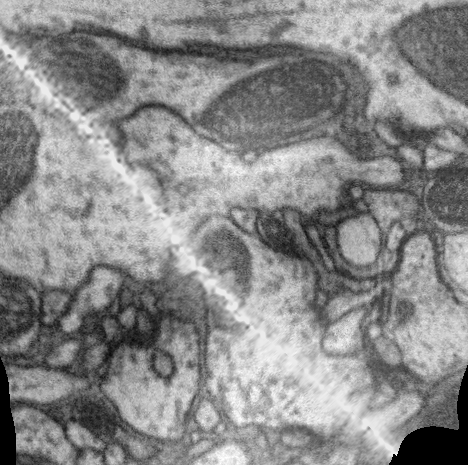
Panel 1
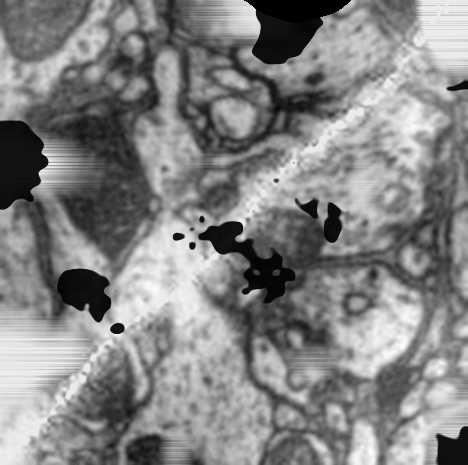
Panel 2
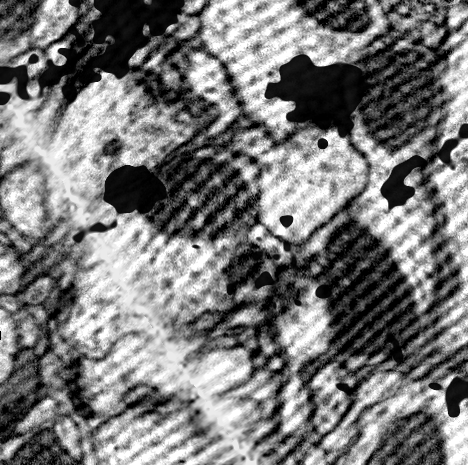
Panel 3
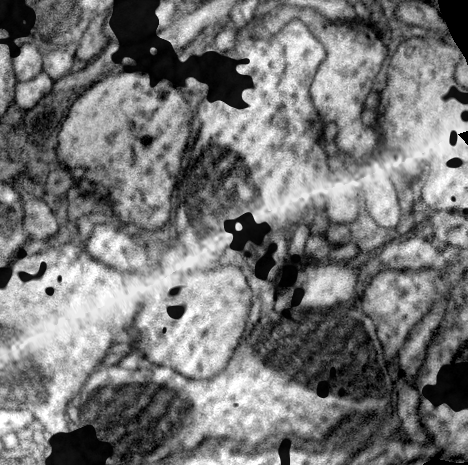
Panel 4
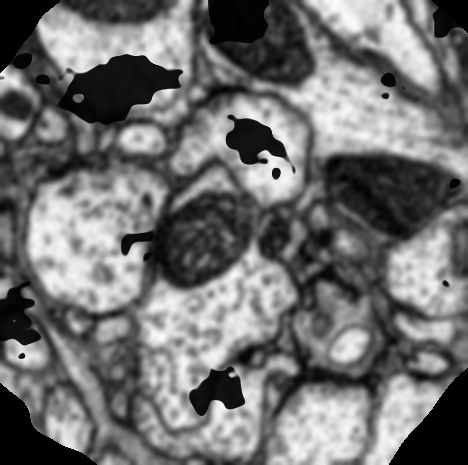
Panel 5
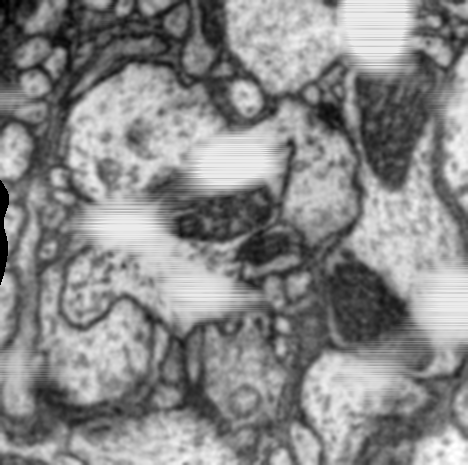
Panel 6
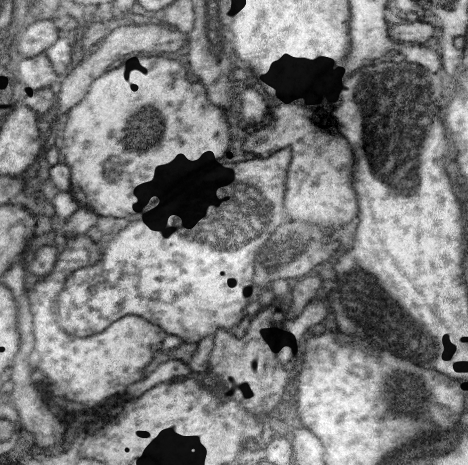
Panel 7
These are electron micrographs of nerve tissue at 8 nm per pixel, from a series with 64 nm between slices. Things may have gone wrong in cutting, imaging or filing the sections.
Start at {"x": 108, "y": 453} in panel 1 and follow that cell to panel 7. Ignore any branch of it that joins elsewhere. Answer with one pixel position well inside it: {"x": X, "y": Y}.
{"x": 37, "y": 73}

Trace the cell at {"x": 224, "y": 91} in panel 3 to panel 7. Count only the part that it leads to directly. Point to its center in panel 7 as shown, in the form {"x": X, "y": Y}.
{"x": 254, "y": 108}

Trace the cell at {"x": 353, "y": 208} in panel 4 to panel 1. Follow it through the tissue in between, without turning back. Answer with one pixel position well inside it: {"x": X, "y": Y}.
{"x": 359, "y": 239}

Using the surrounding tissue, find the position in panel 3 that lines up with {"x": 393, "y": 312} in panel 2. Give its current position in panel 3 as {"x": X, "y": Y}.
{"x": 76, "y": 150}

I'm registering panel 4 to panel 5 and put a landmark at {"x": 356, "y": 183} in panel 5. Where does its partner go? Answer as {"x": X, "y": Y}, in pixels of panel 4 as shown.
{"x": 298, "y": 345}

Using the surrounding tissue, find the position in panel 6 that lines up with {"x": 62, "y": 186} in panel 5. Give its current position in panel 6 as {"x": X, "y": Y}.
{"x": 143, "y": 81}

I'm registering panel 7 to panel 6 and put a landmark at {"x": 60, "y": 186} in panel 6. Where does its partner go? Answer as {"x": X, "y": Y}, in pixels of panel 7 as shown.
{"x": 61, "y": 189}

